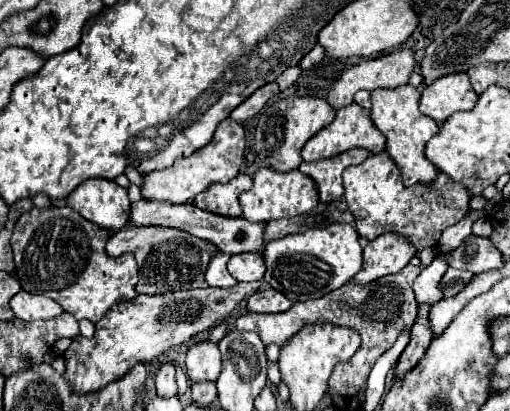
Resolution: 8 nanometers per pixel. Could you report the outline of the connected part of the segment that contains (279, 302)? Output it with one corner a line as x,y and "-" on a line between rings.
267,288
259,290
247,300
247,310
249,312
285,312
291,308
291,300
285,298
281,292

